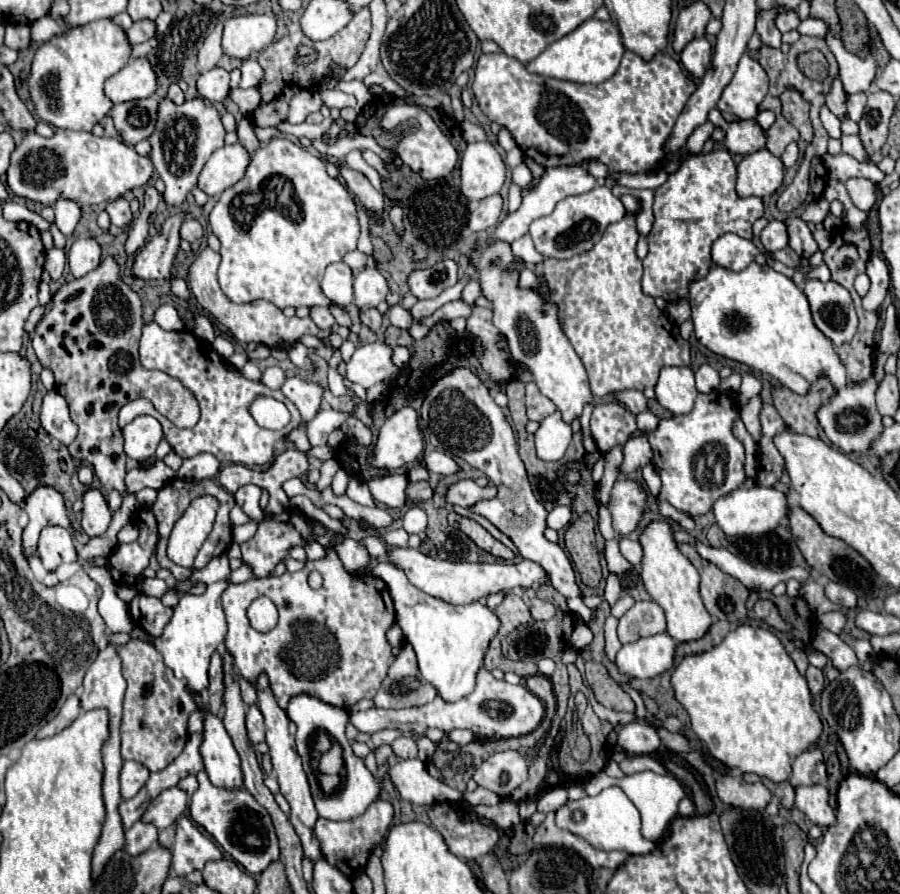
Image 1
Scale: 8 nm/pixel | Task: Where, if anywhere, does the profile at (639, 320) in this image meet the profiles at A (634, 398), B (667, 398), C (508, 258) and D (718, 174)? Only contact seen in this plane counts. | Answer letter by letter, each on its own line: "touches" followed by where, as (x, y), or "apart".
A: touches (628, 389)
B: touches (669, 365)
C: touches (573, 347)
D: touches (641, 283)

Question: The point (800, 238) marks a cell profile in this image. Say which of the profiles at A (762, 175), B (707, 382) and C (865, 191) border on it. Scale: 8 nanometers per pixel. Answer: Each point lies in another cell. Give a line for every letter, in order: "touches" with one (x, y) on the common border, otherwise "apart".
A: apart
B: apart
C: apart

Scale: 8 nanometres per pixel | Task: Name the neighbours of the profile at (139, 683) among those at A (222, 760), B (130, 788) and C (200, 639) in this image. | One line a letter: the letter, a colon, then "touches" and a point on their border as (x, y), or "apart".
A: touches (192, 699)
B: touches (139, 763)
C: touches (169, 666)

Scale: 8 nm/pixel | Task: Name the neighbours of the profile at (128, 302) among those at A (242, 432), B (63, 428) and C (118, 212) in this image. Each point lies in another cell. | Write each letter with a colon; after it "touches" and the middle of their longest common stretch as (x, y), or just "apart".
A: touches (151, 400)
B: touches (69, 414)
C: apart

